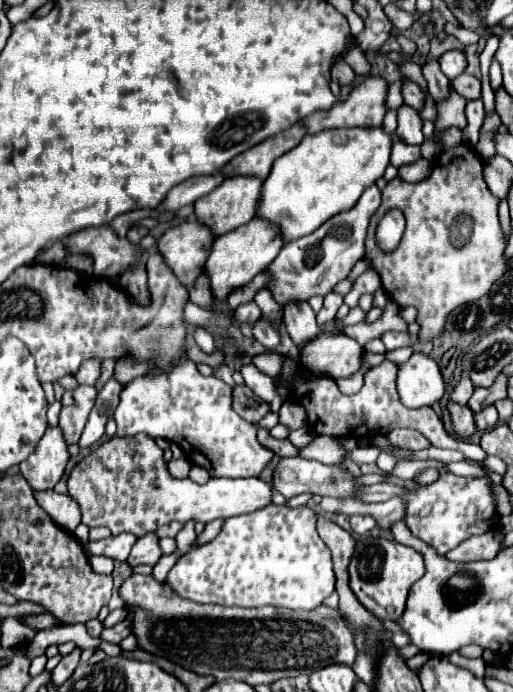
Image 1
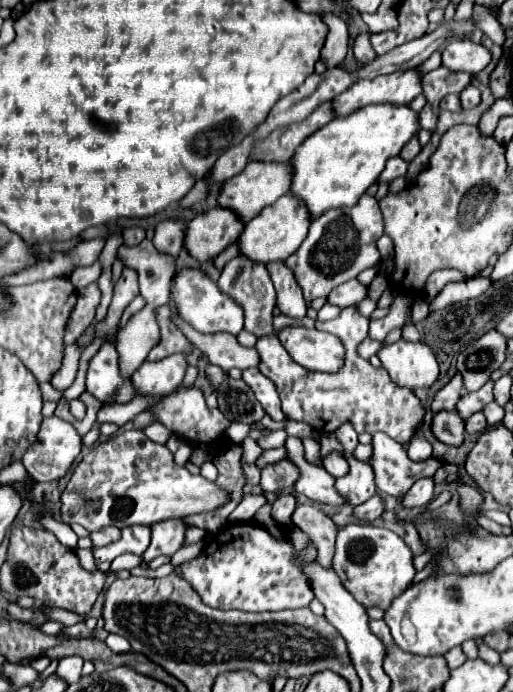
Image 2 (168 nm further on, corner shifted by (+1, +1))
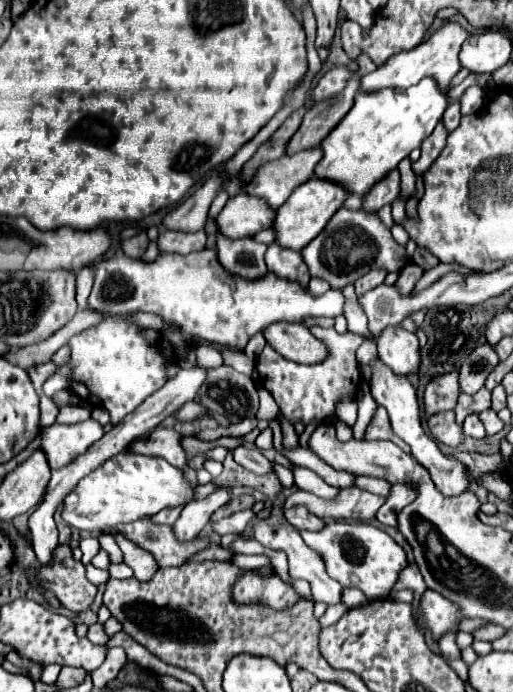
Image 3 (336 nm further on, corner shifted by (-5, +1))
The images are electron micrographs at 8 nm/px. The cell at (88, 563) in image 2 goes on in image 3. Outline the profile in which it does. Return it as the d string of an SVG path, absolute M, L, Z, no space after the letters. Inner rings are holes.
M88 564L88 566L86 566L86 578L88 578L94 586L100 586L100 584L106 584L106 582L108 582L110 574L108 574L108 570L98 570L98 568L94 568L92 564Z

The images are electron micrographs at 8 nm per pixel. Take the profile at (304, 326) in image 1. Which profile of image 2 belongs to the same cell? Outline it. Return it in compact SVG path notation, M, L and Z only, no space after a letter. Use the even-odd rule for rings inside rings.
M272 262L266 266L274 282L274 288L276 288L276 306L284 316L304 318L308 304L302 298L300 286L296 284L292 272L288 272L288 268L284 266L286 266L284 262Z

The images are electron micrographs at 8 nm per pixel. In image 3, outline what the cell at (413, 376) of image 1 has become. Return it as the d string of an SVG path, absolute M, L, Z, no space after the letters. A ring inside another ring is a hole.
M390 326L376 338L380 360L396 374L416 372L420 366L420 348L416 334L402 326Z

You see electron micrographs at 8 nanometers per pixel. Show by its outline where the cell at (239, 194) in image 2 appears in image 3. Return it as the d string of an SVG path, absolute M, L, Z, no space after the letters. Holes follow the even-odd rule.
M312 148L298 154L282 156L280 160L266 162L256 170L246 192L264 198L270 208L280 208L290 198L294 188L314 176L314 168L320 160L322 148Z

